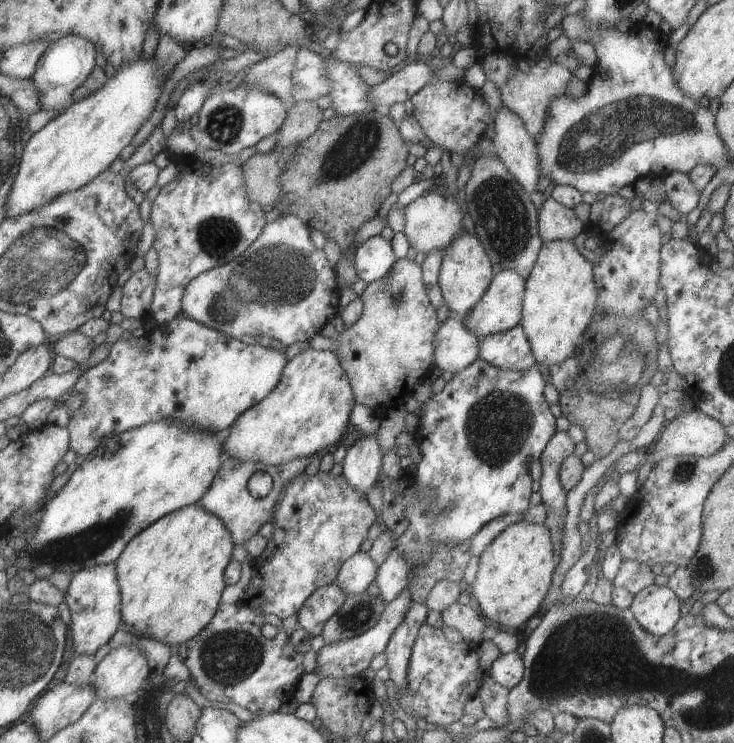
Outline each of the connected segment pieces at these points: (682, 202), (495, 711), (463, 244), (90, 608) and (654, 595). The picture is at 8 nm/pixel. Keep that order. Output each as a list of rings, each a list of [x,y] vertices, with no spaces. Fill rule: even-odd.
[[[670,172],[663,178],[662,186],[669,204],[682,217],[697,206],[700,192],[693,186],[685,173]]]
[[[485,673],[476,695],[481,699],[484,714],[497,727],[503,727],[510,721],[507,712],[507,695],[509,689],[497,684]]]
[[[461,233],[444,249],[438,272],[438,285],[445,304],[452,310],[453,316],[462,319],[471,305],[484,295],[490,280],[495,273],[489,257],[485,254],[477,235]]]
[[[114,563],[85,567],[70,575],[64,590],[64,602],[70,612],[71,638],[75,655],[94,655],[121,625],[120,592],[117,584]]]
[[[653,584],[632,595],[628,608],[643,630],[661,636],[679,620],[679,603],[678,596],[669,587]]]

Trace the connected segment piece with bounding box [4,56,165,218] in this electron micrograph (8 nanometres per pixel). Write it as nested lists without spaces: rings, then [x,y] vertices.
[[[140,56],[135,62],[116,69],[116,73],[98,91],[83,100],[73,101],[61,114],[51,119],[37,132],[26,136],[9,197],[5,201],[4,216],[18,217],[38,209],[60,194],[84,187],[101,171],[107,169],[151,114],[165,82],[158,83],[155,73],[154,59],[151,57],[145,60]]]

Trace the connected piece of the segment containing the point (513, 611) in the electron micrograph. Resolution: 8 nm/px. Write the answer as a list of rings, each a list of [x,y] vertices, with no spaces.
[[[518,521],[506,526],[484,548],[478,556],[474,581],[467,589],[485,620],[515,630],[542,611],[543,597],[556,565],[548,528],[543,523]]]

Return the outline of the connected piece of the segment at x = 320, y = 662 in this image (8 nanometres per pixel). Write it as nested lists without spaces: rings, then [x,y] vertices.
[[[408,586],[405,587],[392,601],[385,603],[383,612],[380,614],[379,620],[375,626],[369,628],[368,631],[362,632],[353,638],[337,641],[334,643],[325,643],[317,653],[315,666],[312,670],[319,678],[321,677],[346,677],[349,675],[359,675],[363,669],[367,669],[371,659],[379,652],[384,652],[387,641],[393,632],[393,629],[401,622],[405,609],[411,602],[408,592]]]

